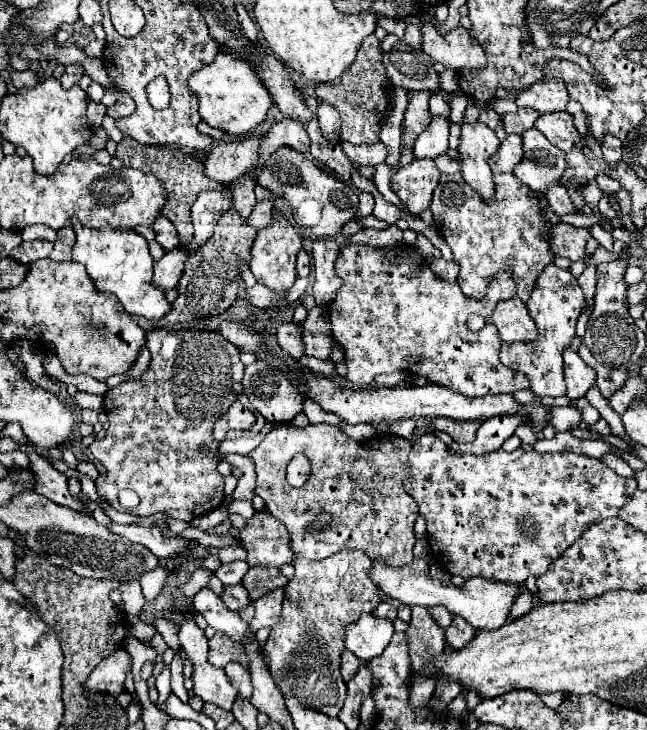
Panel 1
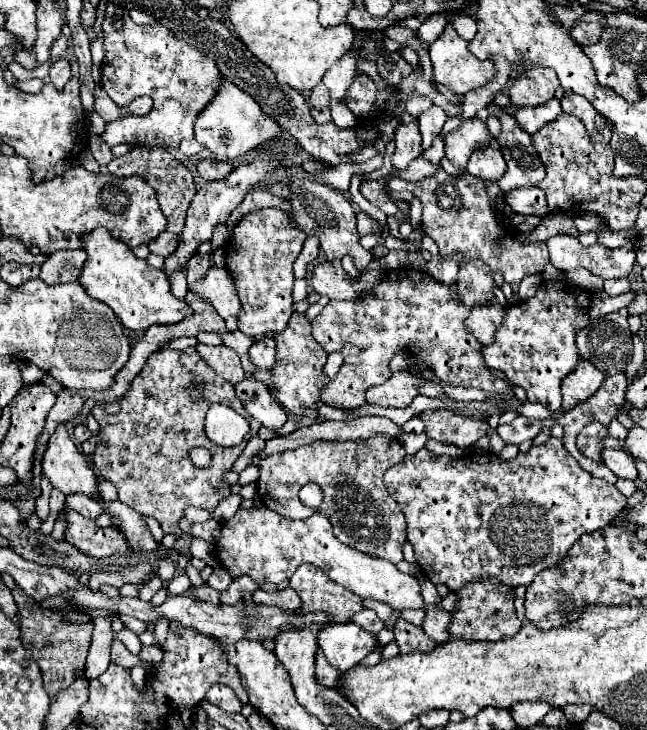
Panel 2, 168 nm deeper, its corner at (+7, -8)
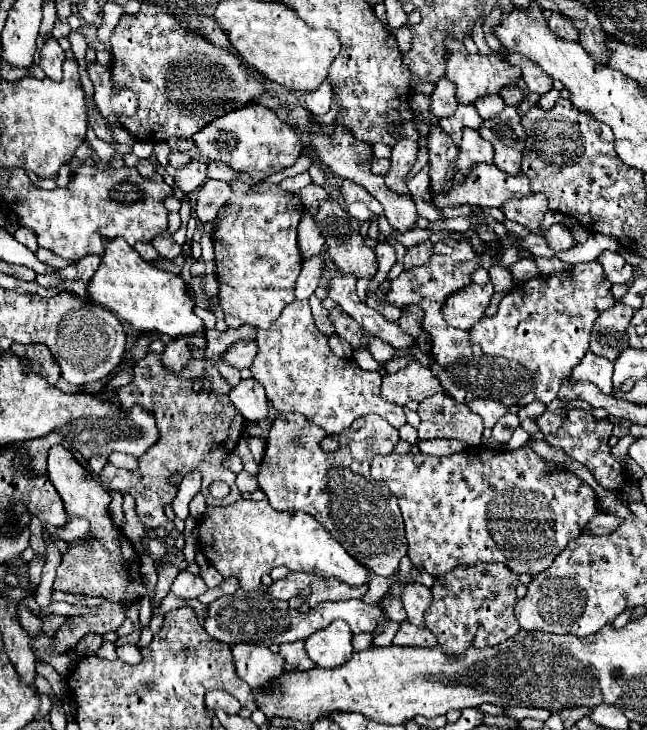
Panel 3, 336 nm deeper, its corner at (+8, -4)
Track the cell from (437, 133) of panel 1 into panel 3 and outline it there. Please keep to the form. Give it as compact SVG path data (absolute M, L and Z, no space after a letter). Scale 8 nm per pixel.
M447 76L439 78L439 82L435 84L435 92L431 94L431 112L437 118L443 116L451 116L457 110L457 98L455 98L455 86L451 86L451 82L447 82Z

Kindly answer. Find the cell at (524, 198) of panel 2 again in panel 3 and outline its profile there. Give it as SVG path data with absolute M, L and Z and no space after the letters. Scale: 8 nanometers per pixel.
M475 164L467 174L465 174L465 180L463 182L457 182L453 178L453 188L449 192L439 192L435 194L431 190L429 194L429 200L435 208L443 208L443 206L461 206L461 204L469 204L469 206L501 206L505 204L507 200L511 198L523 198L531 194L531 188L529 188L529 180L525 174L517 174L517 176L511 176L511 174L503 174L503 170L495 168L493 164Z

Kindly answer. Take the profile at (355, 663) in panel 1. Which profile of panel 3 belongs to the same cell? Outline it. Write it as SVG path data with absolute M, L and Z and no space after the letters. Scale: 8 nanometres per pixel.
M295 642L295 644L281 644L279 646L279 654L285 660L285 670L307 670L313 668L313 660L309 660L309 656L305 654L305 642Z

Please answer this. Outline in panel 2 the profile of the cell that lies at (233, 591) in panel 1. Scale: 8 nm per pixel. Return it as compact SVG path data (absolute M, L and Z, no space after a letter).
M202 586L202 588L190 588L192 590L192 594L198 598L198 600L204 600L204 602L212 602L212 604L216 604L216 606L222 606L222 602L220 602L220 592L216 592L216 590L212 590L210 586Z

